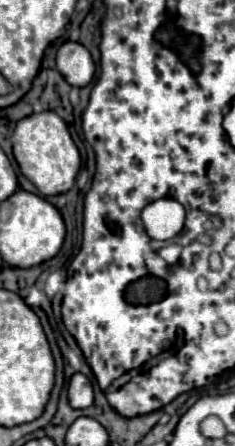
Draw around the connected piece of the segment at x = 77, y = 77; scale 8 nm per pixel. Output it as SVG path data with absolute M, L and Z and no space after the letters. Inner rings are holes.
M64 42L58 48L56 64L58 64L58 72L66 78L66 82L78 88L86 86L94 76L92 56L78 42Z

